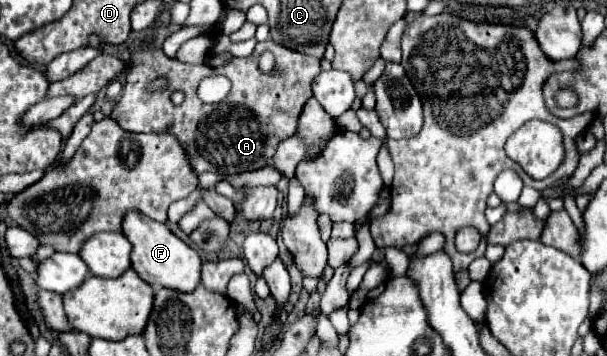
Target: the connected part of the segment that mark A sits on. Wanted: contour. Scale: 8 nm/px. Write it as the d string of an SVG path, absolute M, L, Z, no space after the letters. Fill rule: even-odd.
M272 40L258 42L256 50L248 58L232 58L230 64L220 68L208 68L182 64L178 60L168 60L162 52L162 48L156 48L154 44L148 48L136 48L132 52L132 58L126 68L126 84L124 94L116 102L116 106L110 112L110 118L118 122L128 132L172 132L184 144L184 150L188 152L188 158L192 162L192 168L202 172L246 172L246 170L258 170L268 160L272 160L276 152L276 144L292 136L296 132L296 120L302 112L302 106L312 98L312 80L320 74L320 60L294 52L290 48L284 48ZM264 50L270 50L276 56L280 74L266 76L258 68L258 58ZM208 72L216 72L226 76L232 82L230 94L218 102L218 104L204 104L196 96L196 88L202 78L208 76ZM152 76L168 76L172 80L174 90L182 90L186 94L184 102L180 106L172 104L168 92L152 94L144 92L144 84L152 80Z

